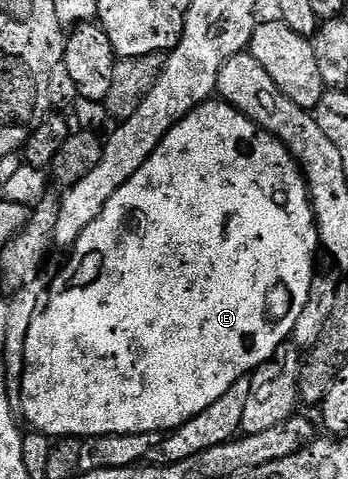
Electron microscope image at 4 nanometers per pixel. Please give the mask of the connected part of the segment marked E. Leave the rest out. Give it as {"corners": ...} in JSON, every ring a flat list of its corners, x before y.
{"corners":[[208,101,194,107,180,123,169,129,145,165,109,197,105,209,101,209,101,217,81,233,68,254,72,255,67,264,54,276,50,294,33,317,25,338,22,418,28,419,34,430,48,437,174,431,185,421,197,417,197,413,209,409,217,397,229,393,236,381,248,378,262,363,268,363,277,349,294,336,297,317,301,317,301,309,305,309,305,301,309,301,311,282,317,274,315,254,318,256,320,251,307,183,295,158,287,152,287,146,228,103]]}

